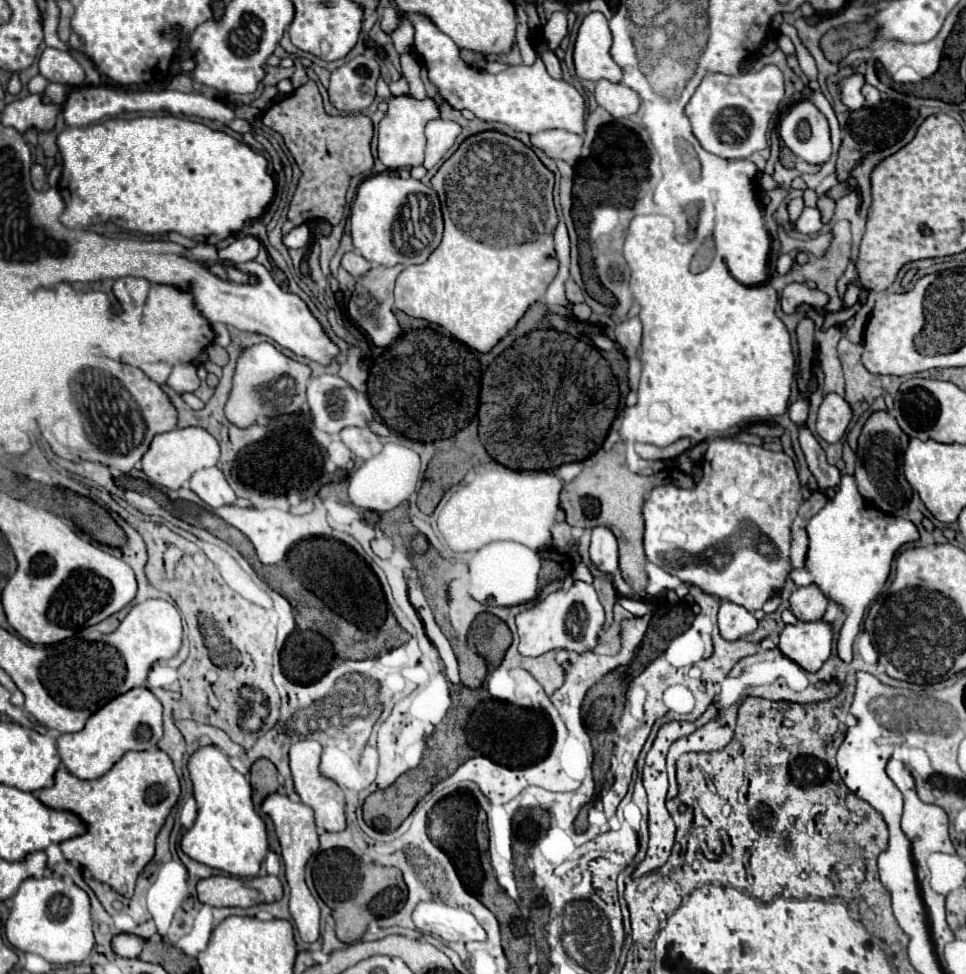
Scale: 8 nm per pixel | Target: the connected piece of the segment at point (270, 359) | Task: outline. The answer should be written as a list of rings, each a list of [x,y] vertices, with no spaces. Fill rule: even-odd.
[[[259,343],[245,349],[237,361],[231,397],[225,405],[225,417],[237,427],[249,427],[259,417],[269,419],[297,411],[305,403],[305,385],[311,369],[279,353],[271,343]]]

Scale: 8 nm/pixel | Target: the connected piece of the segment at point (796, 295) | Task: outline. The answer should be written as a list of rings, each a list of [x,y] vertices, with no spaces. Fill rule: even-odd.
[[[791,283],[781,293],[781,309],[783,309],[783,313],[791,315],[791,313],[795,313],[795,307],[801,305],[801,303],[825,305],[827,299],[825,299],[823,293],[821,293],[821,297],[823,297],[821,303],[817,303],[817,289],[811,289],[807,285],[803,285],[803,283]]]

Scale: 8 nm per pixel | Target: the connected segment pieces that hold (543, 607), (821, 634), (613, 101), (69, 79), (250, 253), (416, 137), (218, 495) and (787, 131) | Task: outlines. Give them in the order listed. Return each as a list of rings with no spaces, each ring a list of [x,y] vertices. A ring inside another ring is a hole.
[[[575,581],[575,585],[569,591],[549,593],[543,601],[535,603],[533,607],[525,609],[515,617],[519,633],[517,651],[525,657],[539,657],[547,651],[559,651],[559,649],[575,653],[593,651],[599,641],[603,621],[605,621],[603,607],[599,603],[599,595],[593,589],[593,585]]]
[[[799,621],[797,625],[785,625],[779,635],[777,649],[805,671],[819,671],[831,655],[831,641],[833,631],[829,623]]]
[[[601,79],[597,83],[595,99],[601,107],[605,107],[617,119],[637,113],[641,103],[639,95],[633,89],[625,87],[623,83],[611,83],[607,79]]]
[[[45,47],[39,57],[39,71],[45,79],[61,85],[79,85],[85,79],[81,65],[61,49]]]
[[[243,237],[223,249],[217,249],[217,253],[223,261],[241,261],[243,263],[243,261],[255,259],[259,247],[261,247],[261,243],[255,237]]]
[[[399,95],[389,99],[389,109],[377,127],[379,147],[377,157],[387,169],[403,169],[403,167],[417,167],[423,163],[425,153],[425,125],[431,119],[439,119],[439,107],[431,97],[415,99],[411,95]]]
[[[217,467],[197,471],[191,477],[189,487],[191,487],[193,493],[197,493],[213,509],[235,503],[235,493],[233,493],[233,489],[229,487],[229,483],[225,481],[223,473]]]
[[[807,99],[791,107],[779,125],[779,137],[807,163],[823,163],[831,157],[829,123],[825,115]]]

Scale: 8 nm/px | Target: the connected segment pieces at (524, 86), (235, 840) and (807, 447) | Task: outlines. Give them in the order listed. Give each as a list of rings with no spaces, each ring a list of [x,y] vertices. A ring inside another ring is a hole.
[[[407,13],[407,17],[413,21],[415,49],[421,55],[425,67],[429,69],[431,83],[439,87],[443,99],[447,99],[455,109],[471,109],[475,117],[503,121],[513,129],[525,131],[529,135],[535,133],[531,137],[533,145],[543,149],[553,159],[575,163],[581,157],[581,135],[585,131],[585,99],[573,85],[553,79],[547,73],[541,57],[537,57],[537,61],[529,67],[509,67],[499,75],[487,75],[465,65],[459,57],[459,47],[447,35],[443,35],[425,15]]]
[[[201,747],[189,759],[193,797],[197,801],[197,819],[183,835],[181,849],[191,859],[231,873],[235,877],[255,877],[267,857],[267,831],[263,819],[255,813],[249,781],[237,773],[225,753],[217,747]]]
[[[799,425],[799,443],[801,443],[801,449],[805,453],[807,465],[809,465],[811,473],[813,473],[819,489],[825,491],[825,489],[837,487],[839,481],[841,481],[839,469],[827,463],[821,445],[815,441],[815,437],[811,435],[811,431],[805,425]]]

